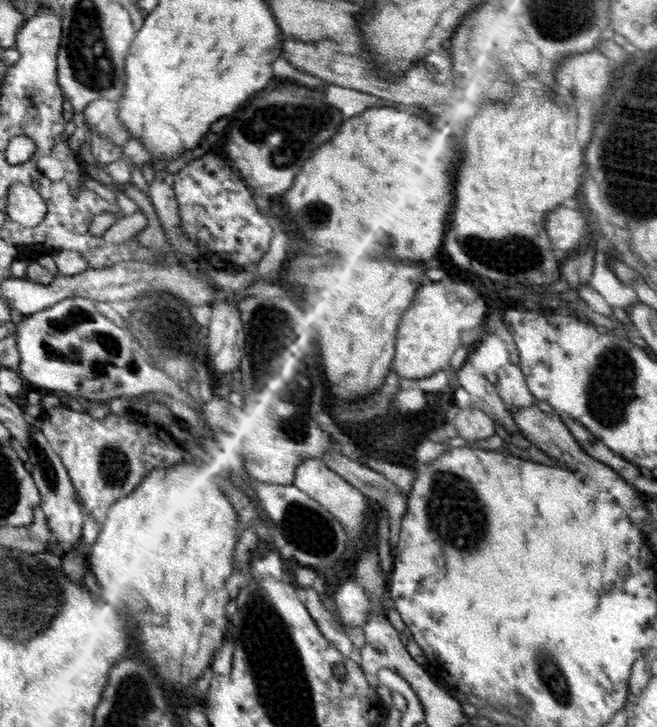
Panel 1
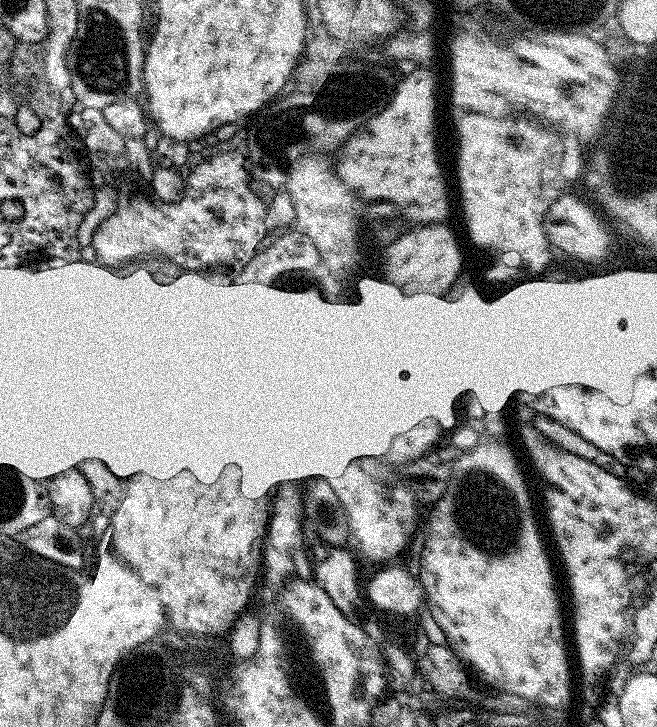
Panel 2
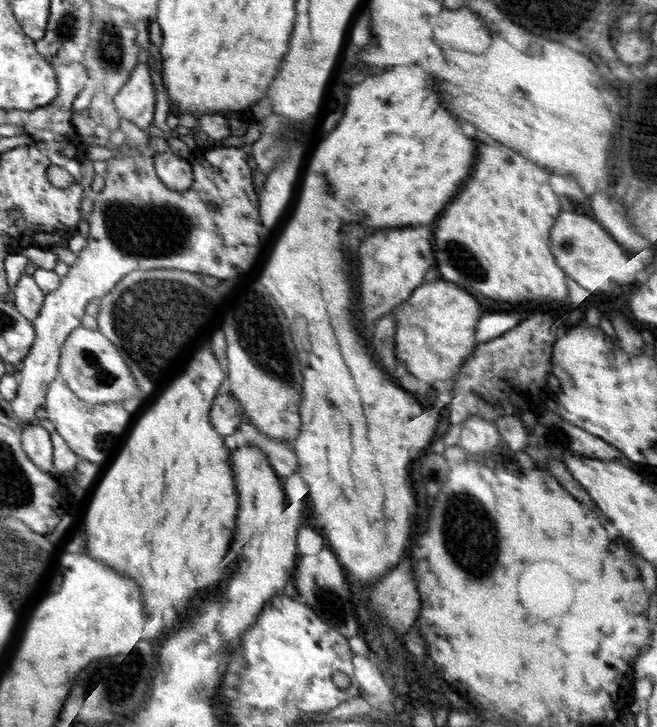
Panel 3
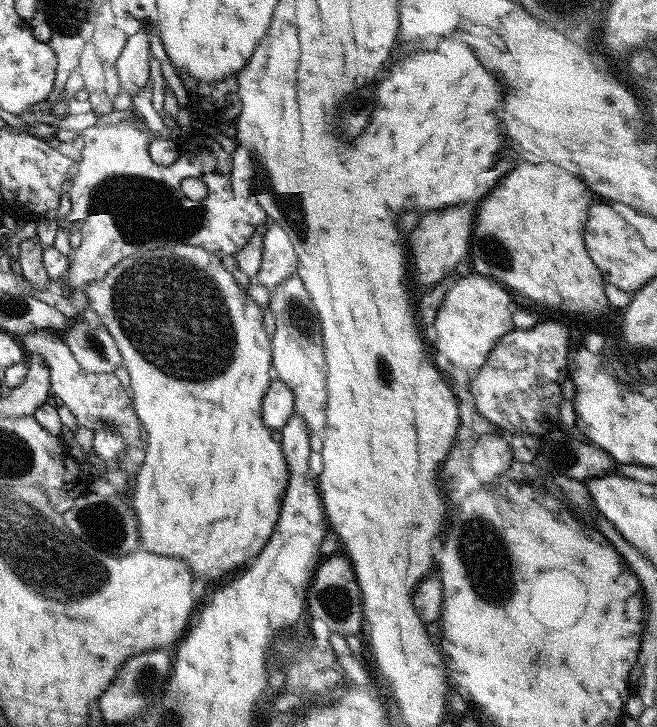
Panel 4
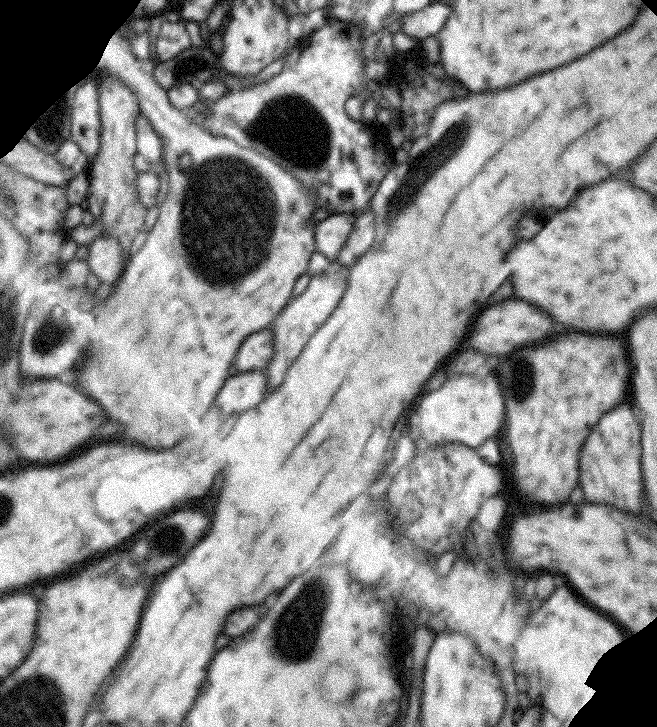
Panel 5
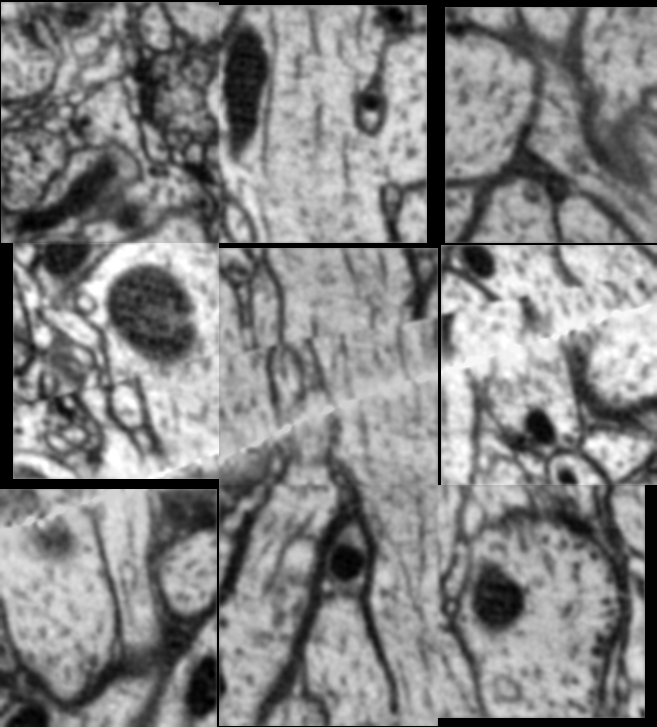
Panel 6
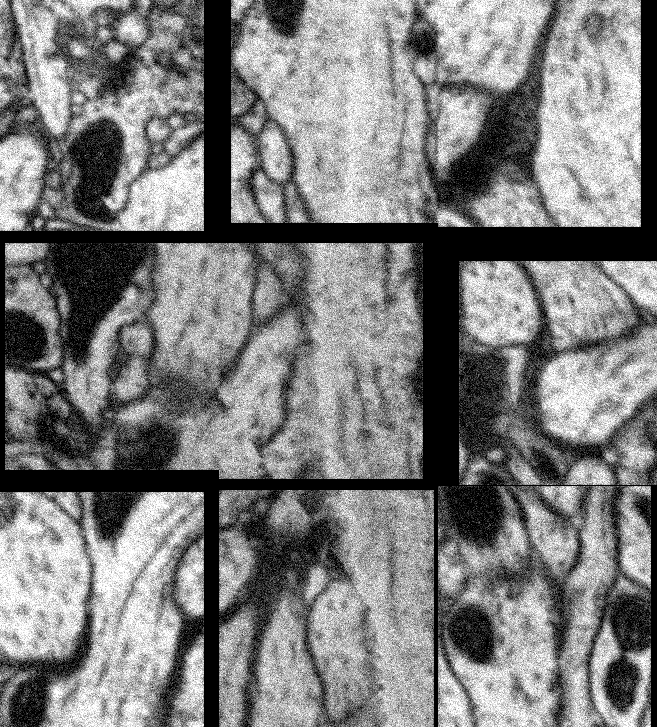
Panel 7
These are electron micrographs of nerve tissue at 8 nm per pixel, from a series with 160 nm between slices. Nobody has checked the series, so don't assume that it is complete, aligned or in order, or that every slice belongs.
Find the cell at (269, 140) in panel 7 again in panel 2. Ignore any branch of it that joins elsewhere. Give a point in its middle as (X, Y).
(293, 252)

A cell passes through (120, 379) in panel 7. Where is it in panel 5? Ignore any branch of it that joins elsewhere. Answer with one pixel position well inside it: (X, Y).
(105, 262)

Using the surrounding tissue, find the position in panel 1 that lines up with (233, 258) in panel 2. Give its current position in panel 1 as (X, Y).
(224, 249)

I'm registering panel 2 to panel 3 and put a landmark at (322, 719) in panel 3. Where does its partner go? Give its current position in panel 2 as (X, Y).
(343, 712)

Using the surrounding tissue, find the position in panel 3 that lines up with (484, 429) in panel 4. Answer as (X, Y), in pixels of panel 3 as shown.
(474, 419)

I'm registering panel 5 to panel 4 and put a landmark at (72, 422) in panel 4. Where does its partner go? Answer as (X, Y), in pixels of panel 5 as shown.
(80, 226)

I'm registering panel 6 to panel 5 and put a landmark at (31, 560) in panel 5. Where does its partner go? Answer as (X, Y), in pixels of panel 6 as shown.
(261, 693)

